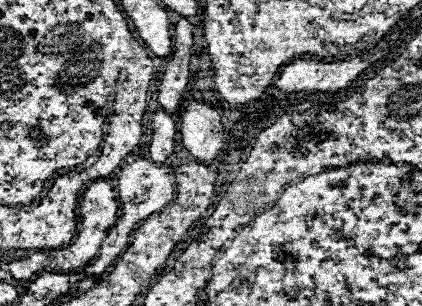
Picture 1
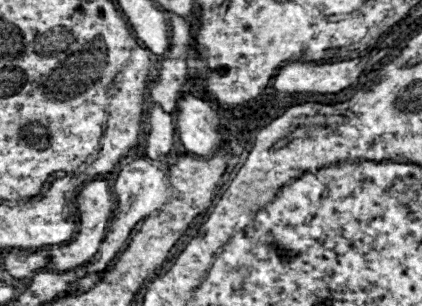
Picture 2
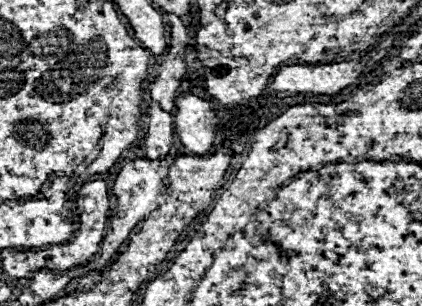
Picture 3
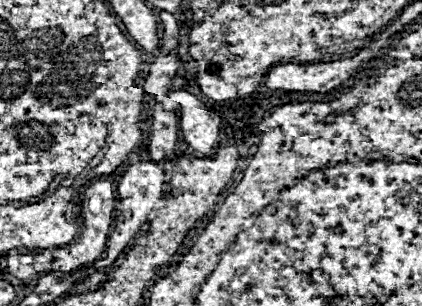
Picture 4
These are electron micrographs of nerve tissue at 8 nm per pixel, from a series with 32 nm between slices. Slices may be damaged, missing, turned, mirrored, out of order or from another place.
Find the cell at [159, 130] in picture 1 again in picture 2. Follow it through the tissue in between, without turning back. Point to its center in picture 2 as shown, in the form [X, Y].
[162, 127]

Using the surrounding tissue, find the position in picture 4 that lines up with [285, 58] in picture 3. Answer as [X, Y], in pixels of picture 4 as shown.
[279, 56]

